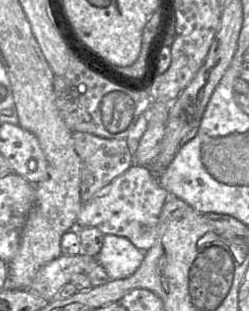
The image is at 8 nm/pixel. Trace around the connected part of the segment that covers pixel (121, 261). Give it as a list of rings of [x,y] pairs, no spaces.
[[[106,234],[96,258],[110,280],[119,280],[131,276],[144,257],[145,252],[135,247],[127,238]]]

